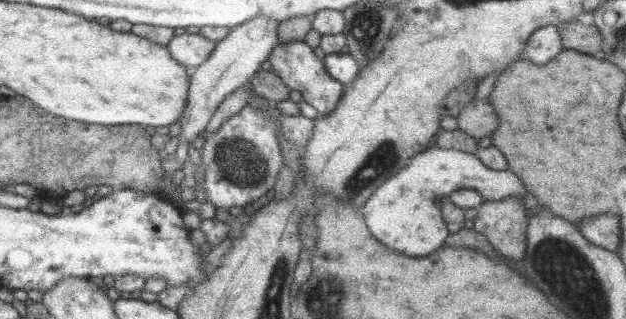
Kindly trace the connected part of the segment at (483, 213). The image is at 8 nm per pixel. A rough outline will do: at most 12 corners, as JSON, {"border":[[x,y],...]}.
{"border":[[520,196],[483,200],[473,218],[498,253],[525,256]]}

